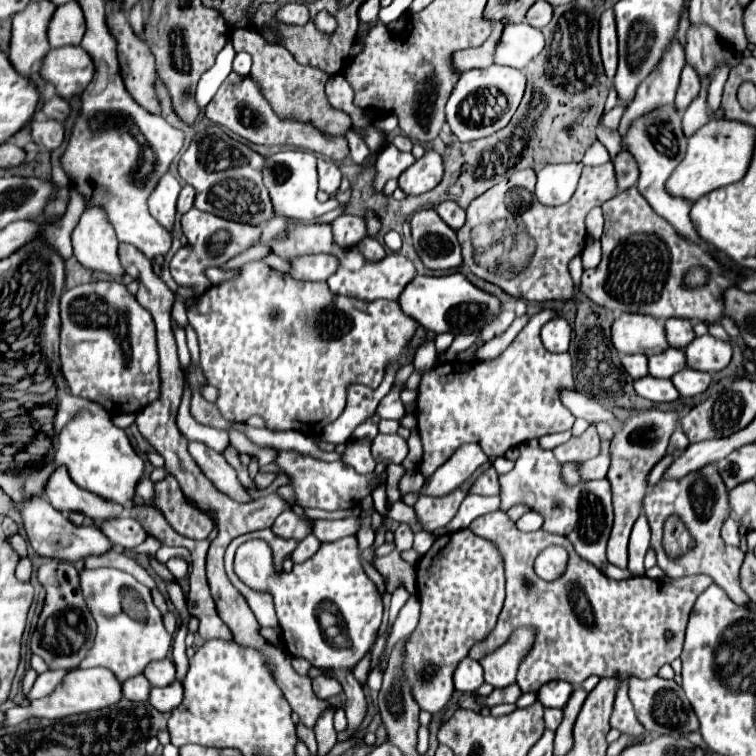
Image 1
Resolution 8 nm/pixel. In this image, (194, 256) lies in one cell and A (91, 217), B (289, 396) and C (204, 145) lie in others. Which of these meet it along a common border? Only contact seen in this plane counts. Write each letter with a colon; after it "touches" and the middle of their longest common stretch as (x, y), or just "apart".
A: apart
B: touches (205, 292)
C: touches (226, 218)

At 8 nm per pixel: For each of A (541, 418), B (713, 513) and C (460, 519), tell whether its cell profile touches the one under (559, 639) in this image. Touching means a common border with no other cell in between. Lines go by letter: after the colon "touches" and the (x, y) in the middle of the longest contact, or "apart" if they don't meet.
A: apart
B: touches (693, 574)
C: touches (482, 515)

